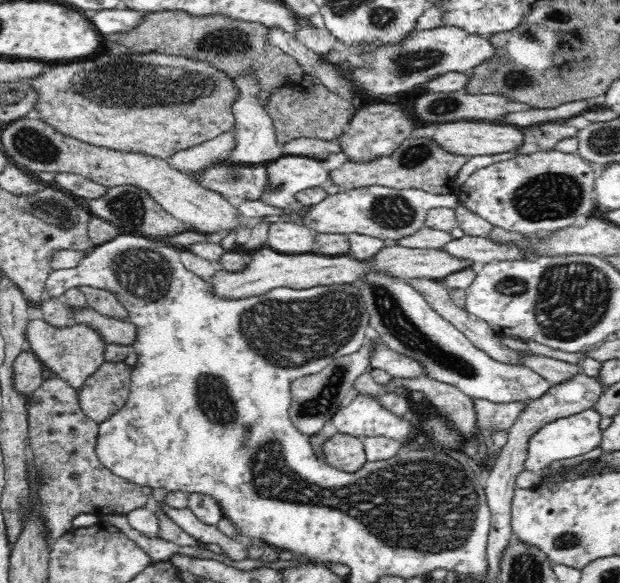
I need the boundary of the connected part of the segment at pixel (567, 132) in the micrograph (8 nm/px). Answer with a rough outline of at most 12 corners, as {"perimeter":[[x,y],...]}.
{"perimeter":[[564,121],[521,127],[523,154],[554,150],[580,129]]}

